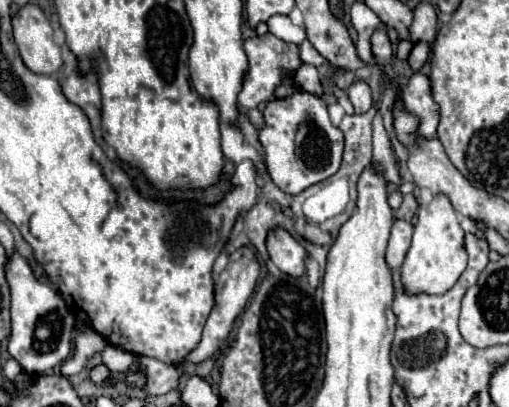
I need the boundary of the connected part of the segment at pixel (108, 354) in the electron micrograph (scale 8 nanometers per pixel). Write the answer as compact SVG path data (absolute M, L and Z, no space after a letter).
M106 347L101 355L104 365L106 365L110 371L118 371L118 373L126 373L128 365L134 361L132 353L122 351L122 349L118 349L118 347Z

